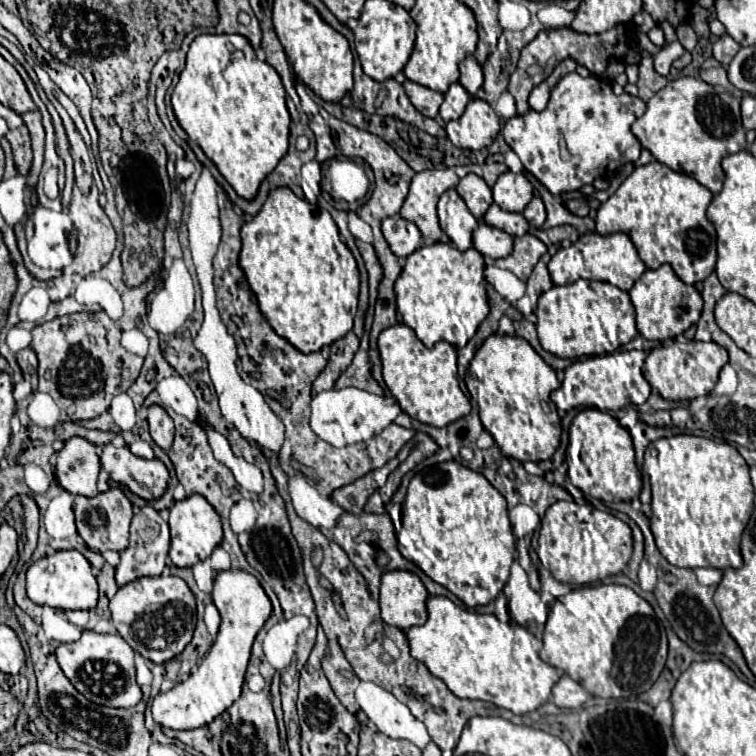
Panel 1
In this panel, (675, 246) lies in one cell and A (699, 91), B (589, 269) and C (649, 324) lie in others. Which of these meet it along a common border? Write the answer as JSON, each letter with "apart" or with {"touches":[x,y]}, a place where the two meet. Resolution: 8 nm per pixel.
{"A":{"touches":[685,174]},"B":{"touches":[631,242]},"C":{"touches":[673,272]}}

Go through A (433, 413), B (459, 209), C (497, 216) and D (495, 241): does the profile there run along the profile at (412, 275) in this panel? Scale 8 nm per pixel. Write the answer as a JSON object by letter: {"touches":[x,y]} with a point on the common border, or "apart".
{"A":{"touches":[421,340]},"B":{"touches":[458,248]},"C":"apart","D":{"touches":[480,252]}}

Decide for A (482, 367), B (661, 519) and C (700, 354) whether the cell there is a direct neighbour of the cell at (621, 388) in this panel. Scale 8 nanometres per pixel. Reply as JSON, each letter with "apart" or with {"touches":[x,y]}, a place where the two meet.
{"A":{"touches":[551,400]},"B":"apart","C":{"touches":[643,373]}}

